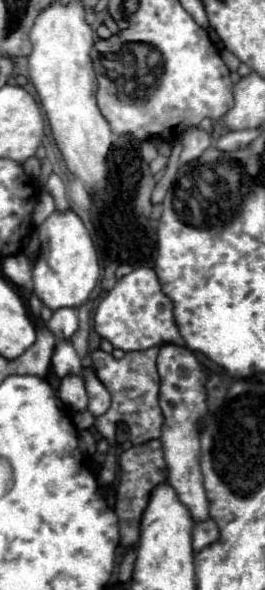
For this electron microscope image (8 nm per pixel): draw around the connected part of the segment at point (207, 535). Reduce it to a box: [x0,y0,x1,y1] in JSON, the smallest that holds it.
[193,520,219,552]

